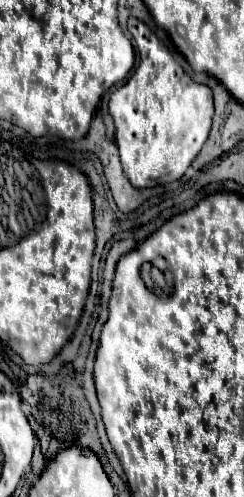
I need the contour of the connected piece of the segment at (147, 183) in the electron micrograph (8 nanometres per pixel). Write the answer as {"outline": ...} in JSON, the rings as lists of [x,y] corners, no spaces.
{"outline":[[[138,18],[128,20],[138,46],[140,64],[134,74],[110,96],[110,114],[116,126],[116,144],[130,184],[138,190],[168,184],[184,176],[202,150],[214,114],[212,90],[186,76],[158,36]]]}

